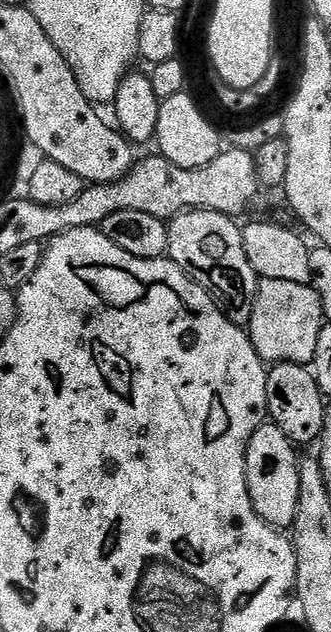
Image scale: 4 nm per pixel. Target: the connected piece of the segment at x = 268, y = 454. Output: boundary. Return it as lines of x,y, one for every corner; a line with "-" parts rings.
270,423
260,425
259,430
247,440
245,475
253,511
257,511
257,515
265,523
280,531
290,530
297,511
300,458
295,457
295,453
296,446
276,425

